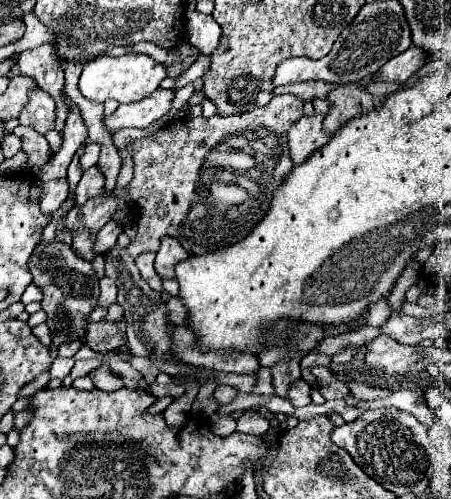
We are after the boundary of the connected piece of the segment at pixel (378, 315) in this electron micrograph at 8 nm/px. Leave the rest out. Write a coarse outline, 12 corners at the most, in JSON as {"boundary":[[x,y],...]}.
{"boundary":[[387,300],[369,308],[367,326],[383,326],[391,316]]}

